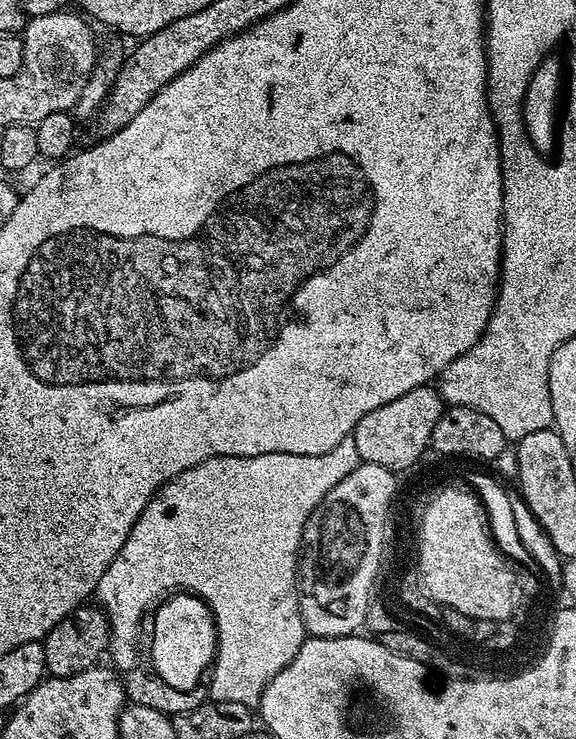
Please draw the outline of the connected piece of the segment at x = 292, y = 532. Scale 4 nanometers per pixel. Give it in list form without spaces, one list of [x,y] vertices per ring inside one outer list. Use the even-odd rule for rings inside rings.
[[[349,438],[338,442],[338,446],[334,446],[334,450],[326,450],[326,454],[258,454],[257,456],[215,456],[210,458],[206,462],[202,462],[198,466],[194,466],[190,470],[186,470],[182,474],[178,474],[170,482],[166,482],[162,487],[152,495],[152,500],[146,506],[146,510],[142,510],[142,514],[138,518],[138,522],[134,522],[134,530],[130,530],[130,538],[126,538],[126,542],[122,546],[120,553],[114,558],[114,562],[110,562],[110,566],[106,566],[106,574],[102,574],[102,578],[98,582],[94,596],[97,600],[99,607],[103,608],[104,613],[108,615],[108,625],[112,631],[112,635],[108,638],[108,651],[109,657],[116,656],[120,652],[120,640],[118,636],[128,636],[131,632],[136,632],[140,628],[140,619],[143,618],[144,612],[151,613],[153,609],[157,607],[169,595],[170,590],[187,590],[189,593],[193,593],[200,597],[212,609],[212,615],[215,617],[216,622],[216,638],[218,641],[218,647],[214,659],[214,667],[211,669],[210,678],[212,674],[212,684],[207,685],[209,697],[213,701],[225,700],[226,702],[242,702],[249,706],[259,705],[262,694],[266,690],[270,681],[284,669],[290,661],[294,658],[294,654],[298,654],[298,650],[306,639],[306,633],[304,630],[304,623],[302,622],[302,614],[300,613],[300,593],[298,591],[298,553],[302,548],[302,541],[304,538],[304,527],[306,522],[310,518],[310,514],[314,514],[314,510],[318,506],[318,502],[322,502],[322,498],[326,498],[326,494],[330,490],[334,490],[334,486],[338,486],[338,482],[342,482],[342,478],[346,478],[346,474],[350,474],[361,463],[360,455],[358,454],[358,446],[354,446],[354,442]]]

